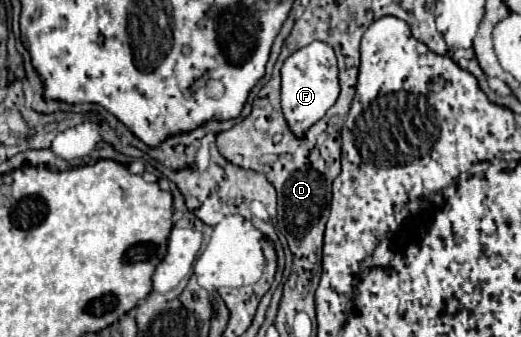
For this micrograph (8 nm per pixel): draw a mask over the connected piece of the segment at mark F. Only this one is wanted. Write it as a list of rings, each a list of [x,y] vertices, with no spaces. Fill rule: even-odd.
[[[313,41],[295,51],[283,63],[281,79],[281,107],[285,121],[295,137],[305,137],[307,129],[311,129],[339,97],[339,69],[333,49],[323,41]]]

